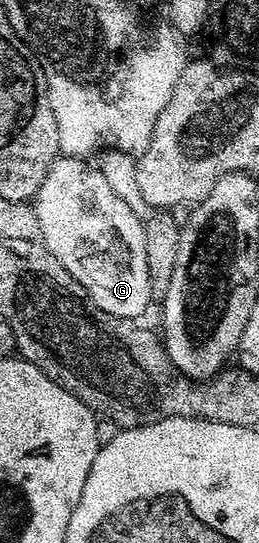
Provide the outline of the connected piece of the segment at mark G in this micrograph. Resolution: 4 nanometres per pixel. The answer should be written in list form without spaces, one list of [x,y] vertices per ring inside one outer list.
[[[62,155],[60,158],[54,159],[49,169],[49,174],[35,197],[35,211],[39,218],[39,226],[43,230],[43,238],[47,242],[47,248],[51,250],[51,254],[55,254],[55,258],[65,267],[67,274],[71,274],[71,278],[75,278],[75,282],[79,282],[79,286],[83,286],[87,290],[87,294],[93,299],[95,306],[99,306],[99,310],[107,310],[107,314],[115,314],[119,318],[137,320],[148,310],[149,299],[154,299],[155,296],[153,287],[151,286],[151,278],[147,274],[145,226],[142,217],[139,218],[133,213],[132,206],[123,197],[117,196],[112,182],[99,169],[92,168],[89,163],[90,161],[88,159],[78,158],[76,156]]]

